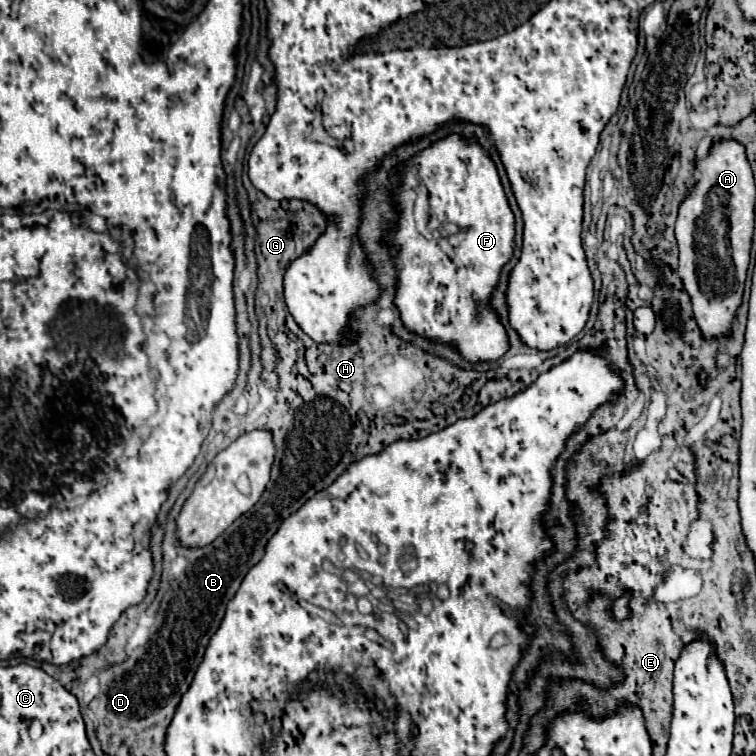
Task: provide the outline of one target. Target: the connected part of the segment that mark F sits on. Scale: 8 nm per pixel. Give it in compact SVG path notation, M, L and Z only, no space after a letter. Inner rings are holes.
M451 133L445 139L433 141L427 149L419 151L413 157L413 161L407 165L407 169L403 171L403 177L399 181L399 193L391 195L389 199L397 211L397 225L385 235L383 243L397 249L395 261L399 265L399 271L397 271L397 279L395 279L393 303L399 309L403 327L409 333L429 339L431 343L441 343L441 345L453 347L455 351L459 351L459 355L465 361L471 361L471 363L497 361L499 357L503 357L509 351L509 337L507 337L507 331L505 331L501 319L489 309L489 299L499 285L501 269L513 257L515 215L509 207L497 167L495 167L493 159L489 157L489 153L483 149L483 145L475 137L463 137L459 133ZM421 189L425 189L425 191L439 189L439 199L445 201L445 215L461 215L459 237L457 237L457 241L449 239L453 253L455 253L453 259L449 259L441 251L441 247L437 243L441 237L439 231L431 231L431 225L427 223L427 227L429 227L427 231L431 235L425 237L417 229L415 197L417 197L417 191L421 191Z

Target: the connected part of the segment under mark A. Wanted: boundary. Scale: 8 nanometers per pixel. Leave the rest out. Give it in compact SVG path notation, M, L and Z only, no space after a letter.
M721 141L719 147L715 151L709 151L705 155L705 159L701 159L697 163L697 169L701 171L701 179L697 179L691 185L689 197L681 203L679 207L679 217L677 217L677 225L675 225L675 237L679 243L679 277L691 297L691 305L693 305L693 315L697 317L697 325L701 329L701 333L705 333L705 337L709 337L709 341L713 339L721 339L731 331L731 325L737 317L737 309L743 301L743 291L745 291L745 277L747 277L747 269L749 269L749 255L751 255L751 239L753 239L753 219L755 219L755 183L753 183L753 173L749 167L749 161L745 157L745 149L743 145L739 145L737 141Z

